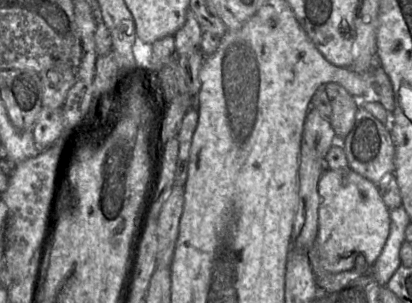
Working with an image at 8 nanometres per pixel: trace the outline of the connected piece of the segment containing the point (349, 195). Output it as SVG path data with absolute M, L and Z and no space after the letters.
M325 168L318 182L318 192L320 204L316 247L324 268L332 273L353 270L359 256L364 257L368 267L373 267L389 237L391 223L390 210L384 204L377 184L350 168L344 170Z

